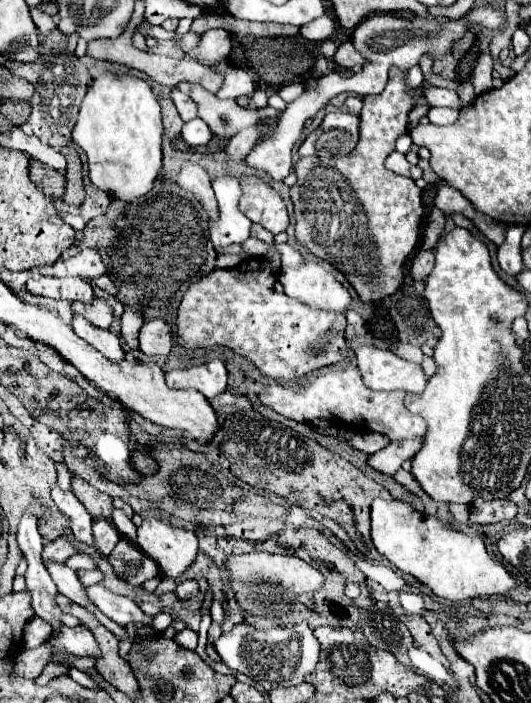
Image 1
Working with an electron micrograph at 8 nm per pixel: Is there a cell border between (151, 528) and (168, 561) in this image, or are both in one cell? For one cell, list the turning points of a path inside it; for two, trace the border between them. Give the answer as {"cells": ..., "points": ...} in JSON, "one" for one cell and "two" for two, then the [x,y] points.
{"cells":"one","points":[[157,546]]}

